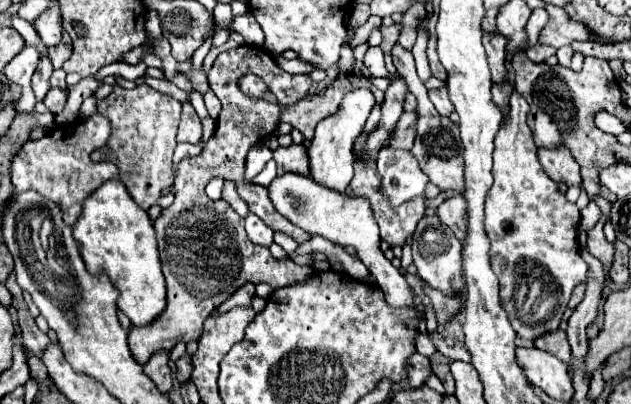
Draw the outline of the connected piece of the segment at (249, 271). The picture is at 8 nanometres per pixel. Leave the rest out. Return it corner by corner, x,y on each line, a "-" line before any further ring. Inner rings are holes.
244,44
218,54
212,70
208,72
208,84
212,92
220,98
222,112
216,120
216,132
208,140
206,148
198,156
184,158
176,166
176,178
172,186
176,200
172,206
164,208
154,222
158,250
162,258
162,272
166,276
168,286
168,306
160,314
160,318
156,318
156,322
152,322
150,326
130,328
128,344
138,364
146,364
148,358
158,350
170,352
180,340
186,344
198,340
202,336
204,320
242,284
266,282
272,288
282,288
290,282
304,282
312,274
310,266
300,266
290,258
276,260
268,248
252,244
244,230
244,218
240,218
228,202
210,200
204,192
206,184
214,176
224,176
226,180
236,184
237,192
248,204
250,212
262,218
274,232
288,232
292,238
296,238
298,244
310,240
310,236
304,230
290,224
284,216
280,216
274,210
268,198
268,190
264,186
246,184
244,172
248,150
278,128
280,114
284,108
296,104
302,98
308,98
312,78
288,74
276,64
276,60
264,48
-
244,74
256,74
262,80
270,80
270,90
276,94
280,102
268,104
262,100
246,98
236,84
236,80

